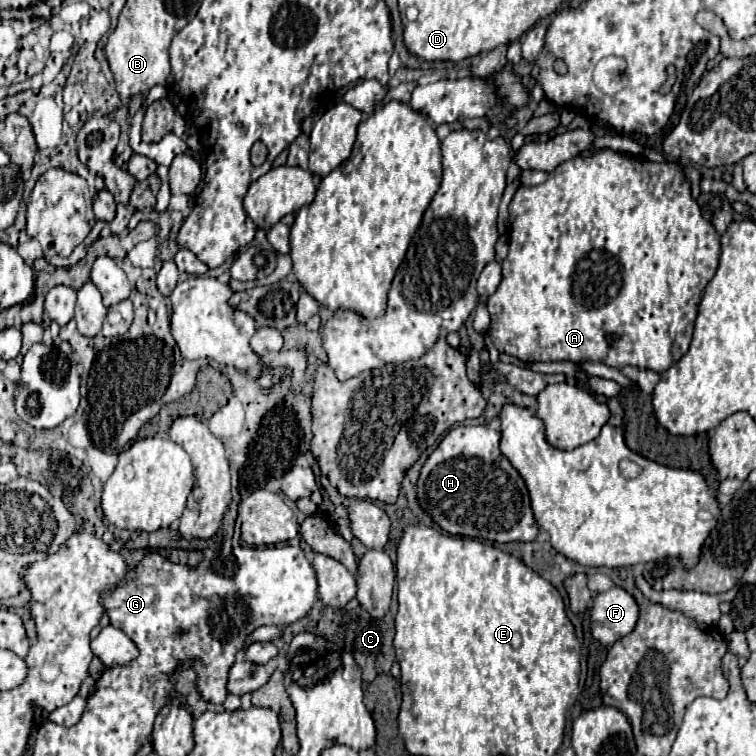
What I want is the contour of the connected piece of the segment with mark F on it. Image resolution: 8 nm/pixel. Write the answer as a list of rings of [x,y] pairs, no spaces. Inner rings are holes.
[[[612,587],[594,597],[592,605],[592,635],[602,645],[612,645],[628,635],[638,619],[638,605],[630,593]]]

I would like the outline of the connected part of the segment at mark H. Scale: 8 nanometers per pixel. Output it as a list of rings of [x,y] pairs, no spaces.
[[[488,425],[454,427],[434,449],[418,479],[418,501],[448,533],[496,543],[526,543],[538,535],[524,479],[500,451],[502,433]]]

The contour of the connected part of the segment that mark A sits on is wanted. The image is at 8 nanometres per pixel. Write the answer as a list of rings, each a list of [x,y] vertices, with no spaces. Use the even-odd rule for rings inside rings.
[[[602,149],[594,157],[574,157],[560,163],[542,185],[524,187],[520,185],[516,195],[510,201],[510,251],[502,261],[502,283],[494,295],[488,297],[490,311],[490,329],[488,337],[494,347],[506,355],[512,355],[524,363],[530,361],[572,361],[572,363],[604,363],[608,367],[622,369],[626,365],[638,369],[652,369],[664,373],[672,363],[676,363],[690,347],[694,321],[698,317],[700,301],[706,285],[716,275],[720,255],[720,235],[700,215],[698,203],[690,197],[690,185],[686,183],[680,167],[676,163],[648,163],[624,153]],[[608,335],[618,335],[620,339],[610,345]]]

